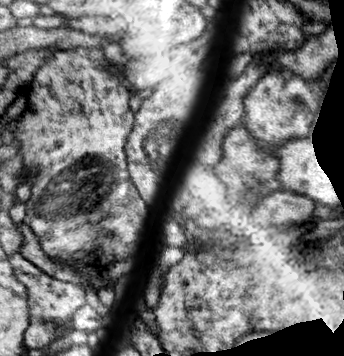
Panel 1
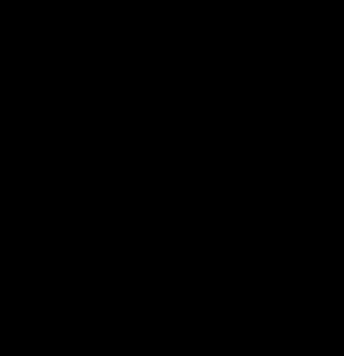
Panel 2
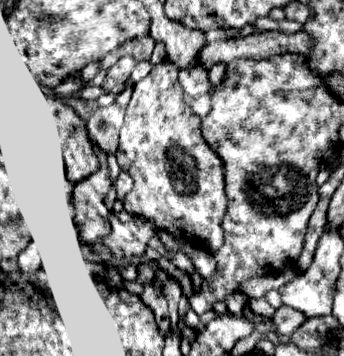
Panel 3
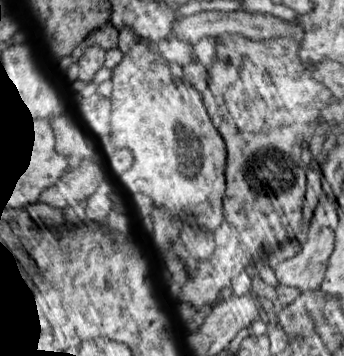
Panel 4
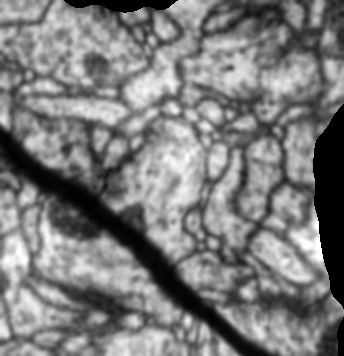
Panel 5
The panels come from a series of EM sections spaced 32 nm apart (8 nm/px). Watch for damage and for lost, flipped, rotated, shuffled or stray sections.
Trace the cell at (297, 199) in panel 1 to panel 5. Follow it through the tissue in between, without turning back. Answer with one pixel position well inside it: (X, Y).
(269, 248)

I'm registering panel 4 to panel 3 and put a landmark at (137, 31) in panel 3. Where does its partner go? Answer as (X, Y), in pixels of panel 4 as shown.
(100, 23)

